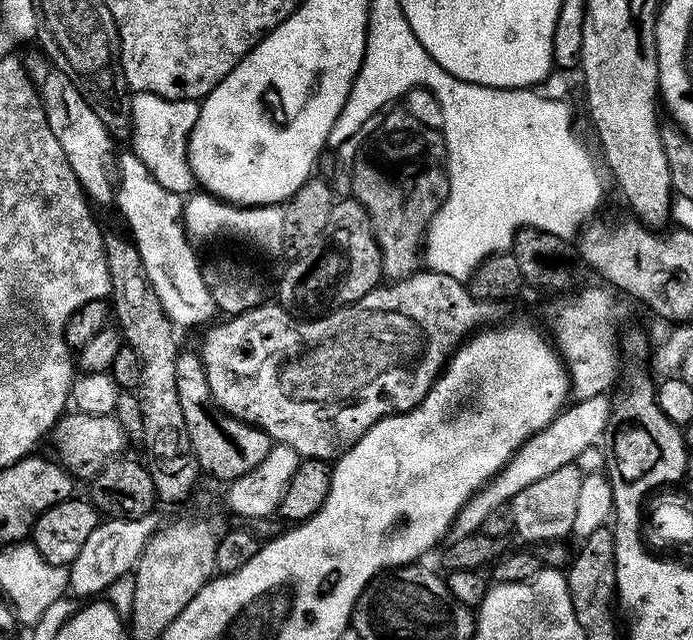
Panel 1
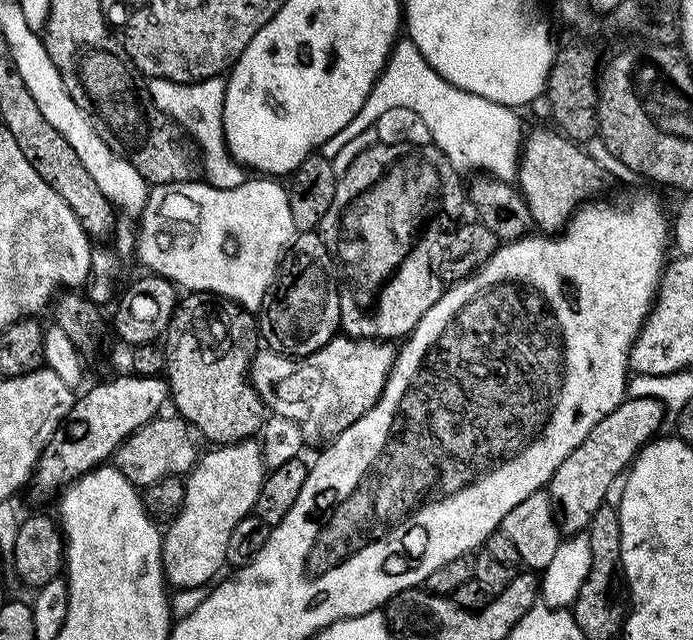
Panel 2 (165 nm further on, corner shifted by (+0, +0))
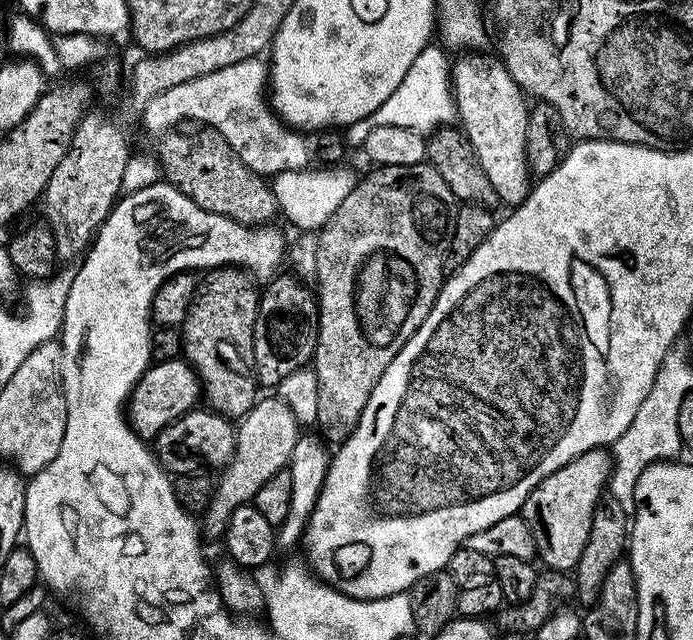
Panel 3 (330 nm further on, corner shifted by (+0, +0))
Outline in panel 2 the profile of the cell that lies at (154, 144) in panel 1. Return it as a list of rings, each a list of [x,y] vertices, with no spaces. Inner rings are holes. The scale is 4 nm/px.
[[[211,76],[209,80],[202,82],[179,84],[152,78],[147,81],[147,86],[154,106],[172,117],[183,131],[185,128],[196,139],[196,144],[200,147],[200,160],[204,163],[202,176],[207,184],[218,190],[234,190],[234,186],[242,186],[246,179],[246,169],[230,154],[224,137],[222,114],[225,81],[220,76]]]

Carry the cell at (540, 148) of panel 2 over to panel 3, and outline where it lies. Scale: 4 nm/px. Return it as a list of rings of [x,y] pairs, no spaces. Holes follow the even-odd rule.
[[[484,54],[461,55],[464,57],[450,68],[458,124],[470,146],[474,146],[474,154],[478,154],[478,162],[482,162],[490,186],[494,186],[497,201],[515,206],[523,202],[530,191],[528,159],[524,153],[530,104],[526,93],[510,78],[499,59],[480,55]]]

